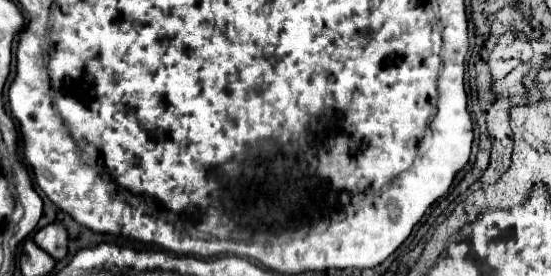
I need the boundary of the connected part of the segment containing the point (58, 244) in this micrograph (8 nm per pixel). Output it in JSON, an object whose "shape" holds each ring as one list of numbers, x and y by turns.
{"shape":[[47,225,43,229,39,229,33,237,33,241,45,249,51,257,55,259,63,259,67,255,67,241,69,241,69,235,67,235,67,229,63,225]]}

